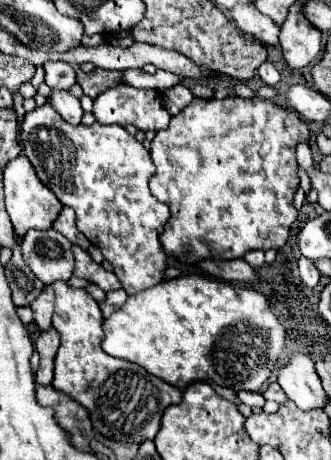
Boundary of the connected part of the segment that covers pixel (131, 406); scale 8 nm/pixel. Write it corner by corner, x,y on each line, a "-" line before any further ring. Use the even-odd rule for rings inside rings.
53,282
51,286
55,290
53,328
61,336
51,386
83,404
91,414
93,426
101,434
121,442
141,444
145,440
153,440
159,432
161,414
167,406
181,400
181,390
157,376
151,376
137,364
117,360
103,352
103,314
87,290
73,288
67,282

